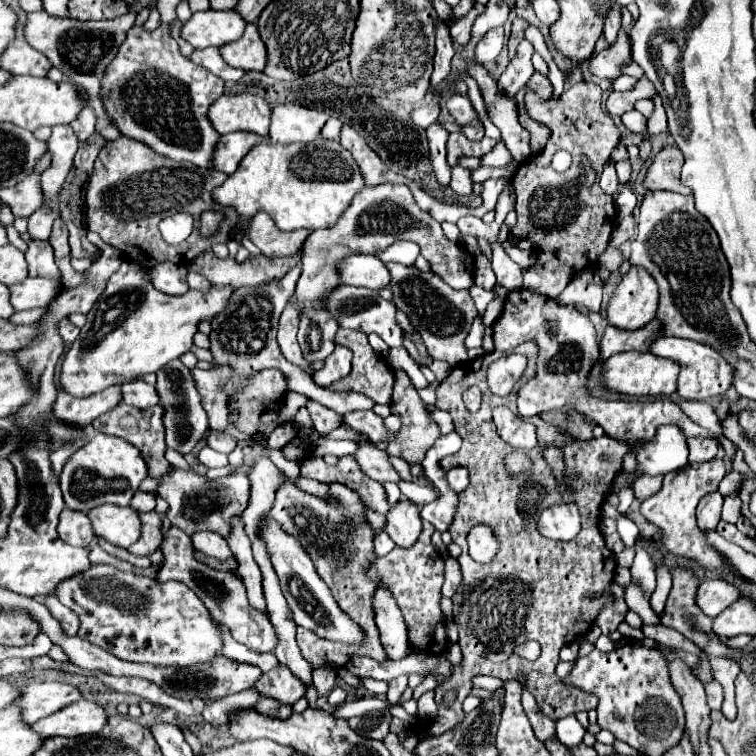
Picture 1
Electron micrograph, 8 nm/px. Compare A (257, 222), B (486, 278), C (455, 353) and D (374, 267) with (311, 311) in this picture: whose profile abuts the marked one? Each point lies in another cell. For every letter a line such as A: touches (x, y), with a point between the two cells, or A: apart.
A: touches (305, 241)
B: touches (473, 275)
C: touches (447, 284)
D: touches (349, 257)

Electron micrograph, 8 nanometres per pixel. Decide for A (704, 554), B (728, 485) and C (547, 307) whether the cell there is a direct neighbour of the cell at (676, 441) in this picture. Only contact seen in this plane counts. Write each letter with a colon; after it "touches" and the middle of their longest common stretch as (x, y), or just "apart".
A: touches (675, 470)
B: apart
C: touches (663, 424)

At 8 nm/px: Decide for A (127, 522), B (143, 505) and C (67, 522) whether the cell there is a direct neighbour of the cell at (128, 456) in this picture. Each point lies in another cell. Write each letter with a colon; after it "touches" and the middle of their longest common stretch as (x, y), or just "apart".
A: touches (108, 503)
B: touches (132, 497)
C: touches (75, 509)

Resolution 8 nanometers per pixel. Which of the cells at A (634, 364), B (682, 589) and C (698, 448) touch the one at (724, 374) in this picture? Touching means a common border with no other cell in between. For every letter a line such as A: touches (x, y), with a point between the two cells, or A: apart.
A: touches (672, 360)
B: apart
C: apart

